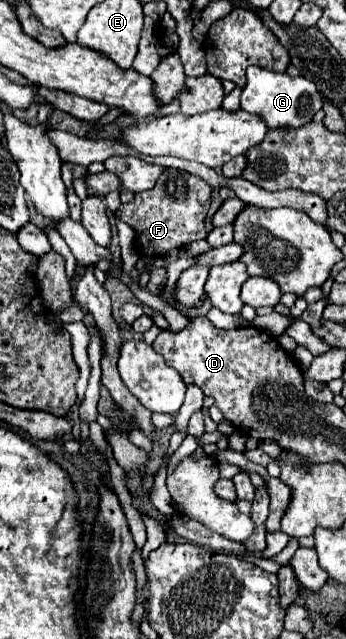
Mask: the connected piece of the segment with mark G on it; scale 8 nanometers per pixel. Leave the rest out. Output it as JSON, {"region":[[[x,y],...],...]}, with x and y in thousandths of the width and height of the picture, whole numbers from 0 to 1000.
{"region":[[[717,105],[711,111],[711,136],[699,142],[699,171],[717,177],[751,177],[780,202],[803,199],[861,199],[902,189],[902,180],[931,167],[925,146],[902,127],[861,117],[844,121],[832,114],[798,114],[763,105]]]}

